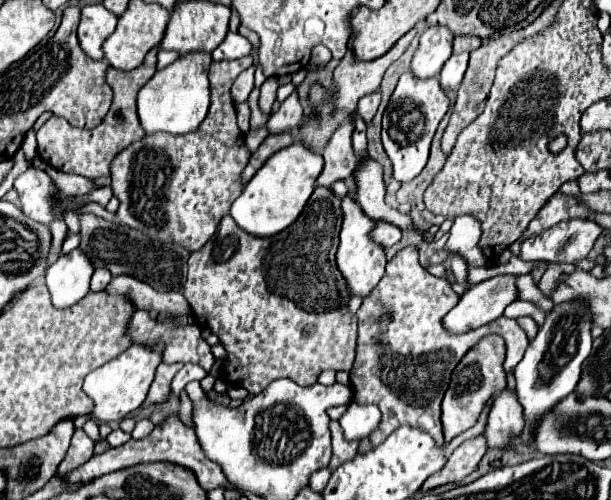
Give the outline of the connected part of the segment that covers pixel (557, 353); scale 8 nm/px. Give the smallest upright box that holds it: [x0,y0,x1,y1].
[515,305,591,447]

